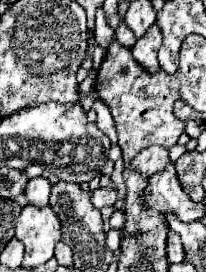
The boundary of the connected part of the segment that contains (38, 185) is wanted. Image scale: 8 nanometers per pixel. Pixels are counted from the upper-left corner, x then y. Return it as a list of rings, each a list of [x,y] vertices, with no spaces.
[[[38,176],[38,178],[28,180],[26,198],[30,200],[32,206],[38,206],[38,208],[40,206],[46,206],[48,204],[48,198],[50,198],[50,182],[48,182],[48,178]]]

